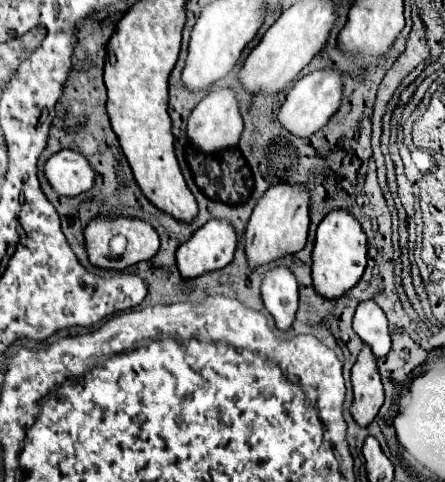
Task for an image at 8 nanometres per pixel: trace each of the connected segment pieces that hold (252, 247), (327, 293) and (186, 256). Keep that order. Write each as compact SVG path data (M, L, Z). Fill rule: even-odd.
M290 183L272 185L256 203L254 213L246 227L246 257L252 267L266 265L278 257L300 251L306 245L310 227L310 189Z
M334 209L330 211L322 223L318 225L316 233L316 243L312 251L312 279L314 279L314 289L324 295L324 297L340 297L348 289L352 289L366 267L366 255L368 255L368 245L366 245L366 233L362 231L360 221L346 209Z
M210 219L176 251L182 277L198 277L226 267L236 251L236 229L226 219Z

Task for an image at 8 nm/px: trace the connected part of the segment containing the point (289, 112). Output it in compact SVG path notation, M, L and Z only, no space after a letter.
M318 69L294 83L294 87L288 91L284 105L280 107L278 119L280 123L292 131L292 135L308 137L316 131L320 131L330 117L340 109L342 101L342 71L340 69Z

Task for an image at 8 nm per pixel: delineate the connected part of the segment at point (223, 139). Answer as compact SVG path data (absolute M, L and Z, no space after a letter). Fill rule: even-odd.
M218 87L214 91L210 91L194 107L194 111L190 113L190 119L188 119L190 141L206 153L226 149L226 147L234 147L240 139L242 129L244 129L244 123L242 123L242 115L240 115L240 105L238 105L238 99L236 99L234 91L228 89L228 87Z

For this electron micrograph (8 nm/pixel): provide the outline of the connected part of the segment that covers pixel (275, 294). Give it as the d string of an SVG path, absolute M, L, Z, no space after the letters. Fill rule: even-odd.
M274 267L262 275L262 301L278 329L288 329L298 309L298 279L288 267Z

